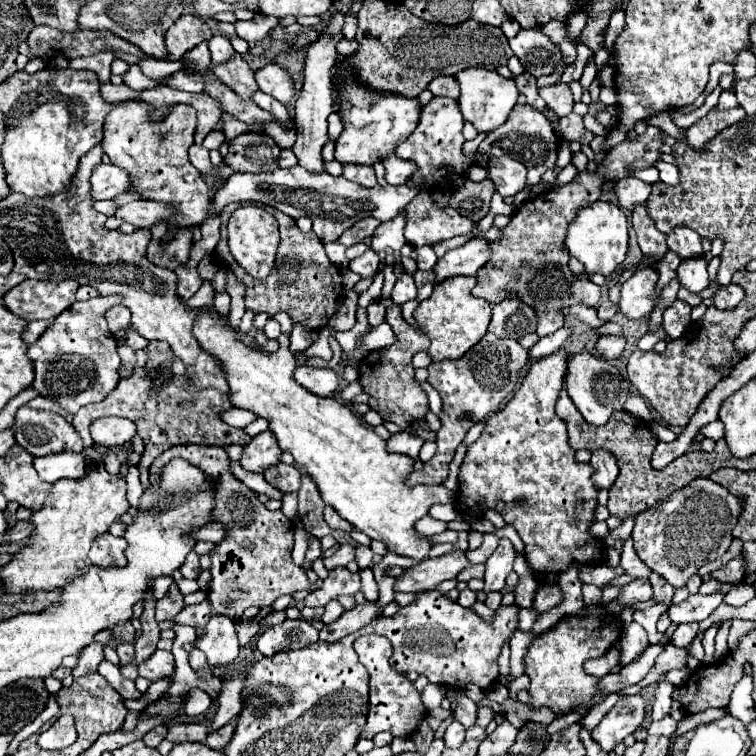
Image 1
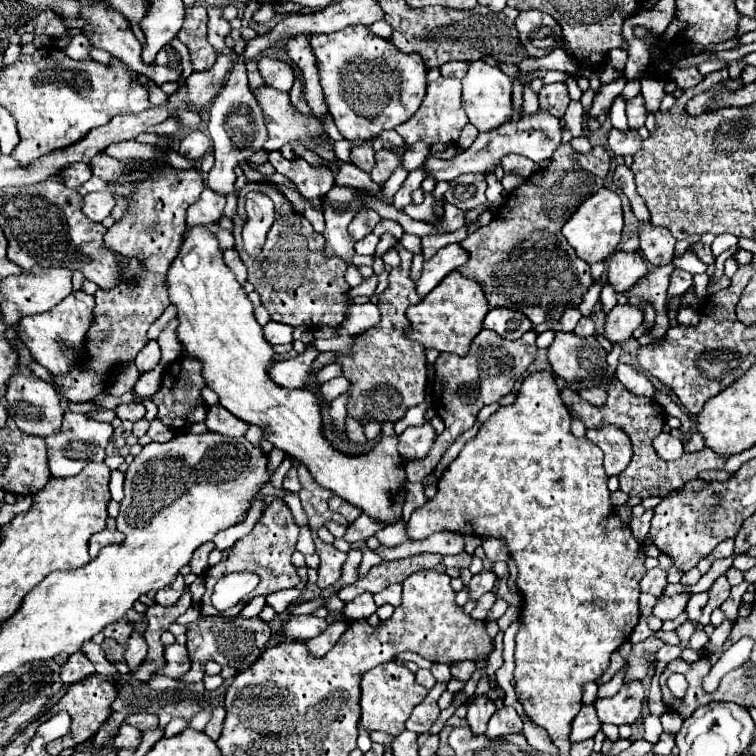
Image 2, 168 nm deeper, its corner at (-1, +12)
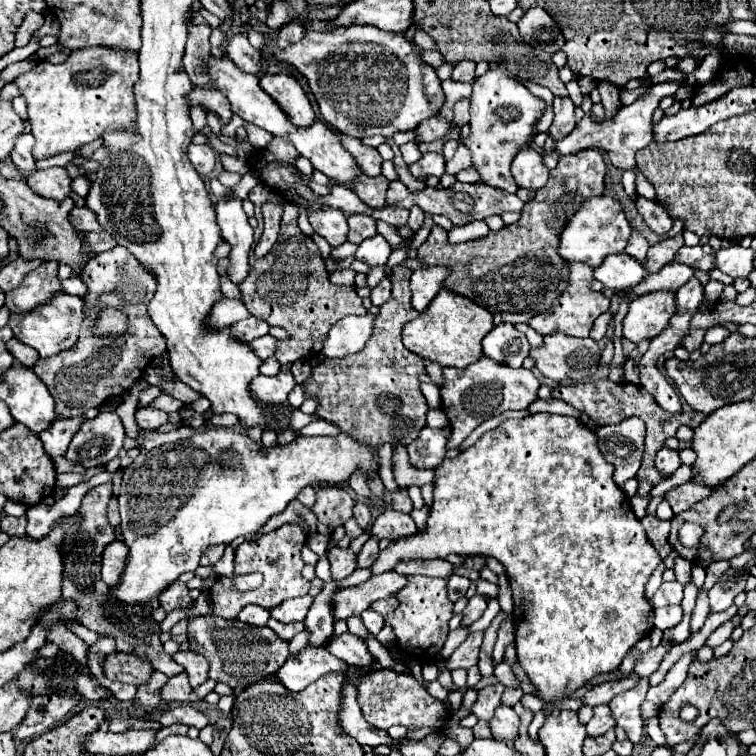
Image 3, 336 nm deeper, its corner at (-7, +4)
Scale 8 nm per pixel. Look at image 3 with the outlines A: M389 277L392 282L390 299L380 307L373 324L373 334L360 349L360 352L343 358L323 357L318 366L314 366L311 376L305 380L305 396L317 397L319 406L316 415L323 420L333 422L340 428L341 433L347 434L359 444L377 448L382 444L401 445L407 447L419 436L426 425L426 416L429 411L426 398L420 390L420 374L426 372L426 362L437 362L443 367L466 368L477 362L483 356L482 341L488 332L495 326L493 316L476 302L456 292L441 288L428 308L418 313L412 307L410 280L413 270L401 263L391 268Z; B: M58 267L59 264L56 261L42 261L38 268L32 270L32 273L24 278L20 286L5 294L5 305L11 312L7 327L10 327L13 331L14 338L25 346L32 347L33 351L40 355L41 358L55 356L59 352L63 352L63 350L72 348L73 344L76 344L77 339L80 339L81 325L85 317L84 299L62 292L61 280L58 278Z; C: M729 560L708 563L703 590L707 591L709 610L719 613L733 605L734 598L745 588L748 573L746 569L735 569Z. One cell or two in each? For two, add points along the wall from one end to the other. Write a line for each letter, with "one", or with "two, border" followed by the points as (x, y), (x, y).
A: two, border (419, 313), (403, 326), (401, 329), (401, 339), (406, 347), (426, 361)
B: two, border (62, 293), (56, 293), (48, 301), (31, 311), (11, 315)
C: two, border (730, 566), (715, 581), (711, 588), (706, 590)

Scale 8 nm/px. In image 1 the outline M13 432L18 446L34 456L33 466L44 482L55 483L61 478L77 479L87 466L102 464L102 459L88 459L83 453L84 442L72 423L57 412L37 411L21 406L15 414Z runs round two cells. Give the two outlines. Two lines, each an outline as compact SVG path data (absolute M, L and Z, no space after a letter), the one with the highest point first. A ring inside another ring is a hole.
M21 406L15 414L13 432L18 446L29 455L43 457L58 452L82 453L84 442L72 423L57 412Z
M65 451L58 452L56 455L34 457L33 466L42 481L55 483L61 478L82 477L87 466L102 463L102 459L88 459L83 453Z

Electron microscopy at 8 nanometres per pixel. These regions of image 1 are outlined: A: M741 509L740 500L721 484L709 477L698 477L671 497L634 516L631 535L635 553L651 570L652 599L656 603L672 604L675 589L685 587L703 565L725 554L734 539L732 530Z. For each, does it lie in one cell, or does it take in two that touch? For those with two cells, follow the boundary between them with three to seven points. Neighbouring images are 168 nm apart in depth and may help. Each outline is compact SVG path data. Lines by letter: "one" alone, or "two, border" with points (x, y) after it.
A: two, border (652, 573), (661, 575), (676, 588)

